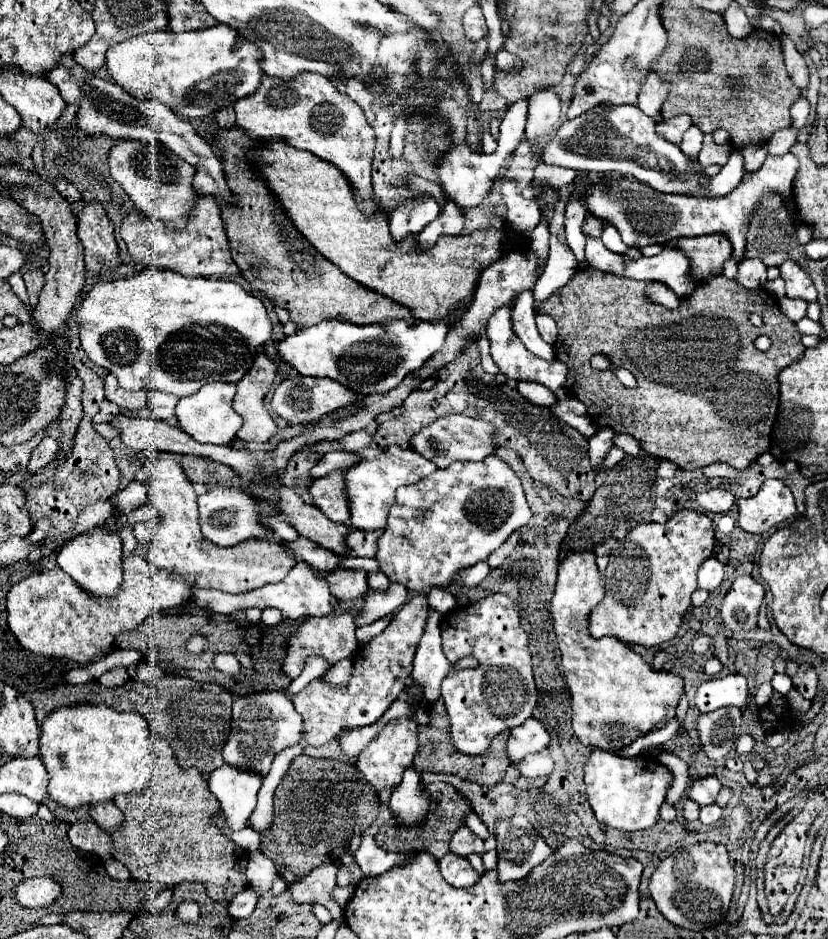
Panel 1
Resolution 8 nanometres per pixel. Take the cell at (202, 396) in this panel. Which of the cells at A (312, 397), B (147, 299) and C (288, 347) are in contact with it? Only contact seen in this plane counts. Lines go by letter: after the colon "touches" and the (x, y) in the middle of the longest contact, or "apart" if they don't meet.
A: apart
B: touches (205, 384)
C: apart

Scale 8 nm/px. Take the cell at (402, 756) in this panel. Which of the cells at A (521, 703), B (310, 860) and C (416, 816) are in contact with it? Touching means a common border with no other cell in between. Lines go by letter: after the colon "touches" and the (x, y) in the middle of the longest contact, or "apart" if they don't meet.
A: apart
B: touches (363, 777)
C: touches (402, 775)

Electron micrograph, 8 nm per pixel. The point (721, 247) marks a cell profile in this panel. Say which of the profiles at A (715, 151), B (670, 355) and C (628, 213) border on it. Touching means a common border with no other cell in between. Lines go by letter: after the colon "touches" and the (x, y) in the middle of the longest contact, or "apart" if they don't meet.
A: apart
B: touches (710, 278)
C: touches (709, 234)

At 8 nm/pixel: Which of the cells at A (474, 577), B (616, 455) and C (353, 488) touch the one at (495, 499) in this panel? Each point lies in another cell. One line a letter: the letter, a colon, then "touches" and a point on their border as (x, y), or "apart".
A: touches (468, 568)
B: apart
C: touches (401, 486)

